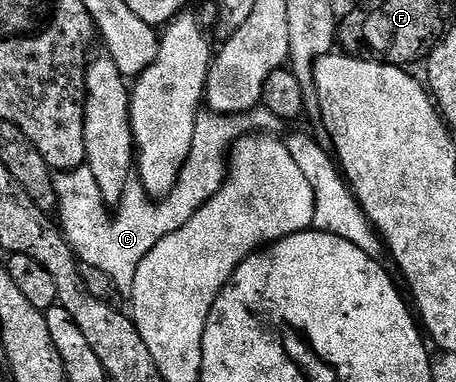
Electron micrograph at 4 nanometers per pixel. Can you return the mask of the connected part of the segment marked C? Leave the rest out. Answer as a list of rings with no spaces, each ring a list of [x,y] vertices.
[[[212,110],[198,115],[189,160],[183,166],[171,194],[154,199],[145,193],[140,179],[130,179],[114,216],[109,213],[112,211],[103,194],[99,194],[99,182],[95,182],[95,174],[91,174],[88,166],[72,168],[70,172],[57,172],[55,190],[59,227],[73,247],[77,259],[84,266],[95,266],[103,270],[103,274],[111,274],[122,294],[132,293],[139,262],[143,262],[143,258],[155,250],[164,236],[175,234],[179,226],[187,226],[194,214],[211,198],[215,198],[215,194],[219,194],[227,175],[229,153],[242,132],[237,122],[231,122],[228,116]]]

